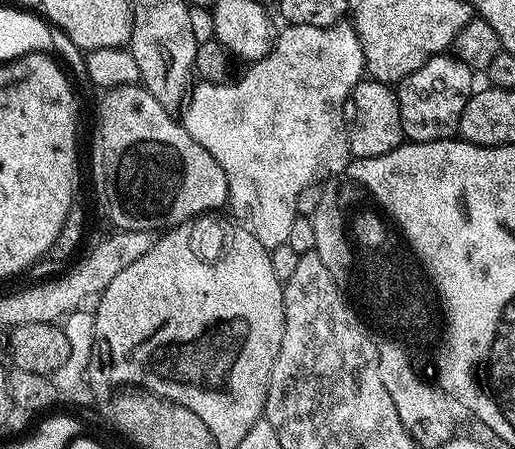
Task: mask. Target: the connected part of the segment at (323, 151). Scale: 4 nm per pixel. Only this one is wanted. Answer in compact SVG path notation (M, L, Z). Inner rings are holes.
M289 24L275 34L271 51L260 61L251 62L240 78L223 85L193 84L183 110L184 130L218 159L218 167L226 175L231 216L269 251L288 243L287 235L298 216L296 204L302 187L324 183L331 173L343 174L348 167L346 106L350 90L362 80L366 70L356 30L351 24L344 24L331 28Z

